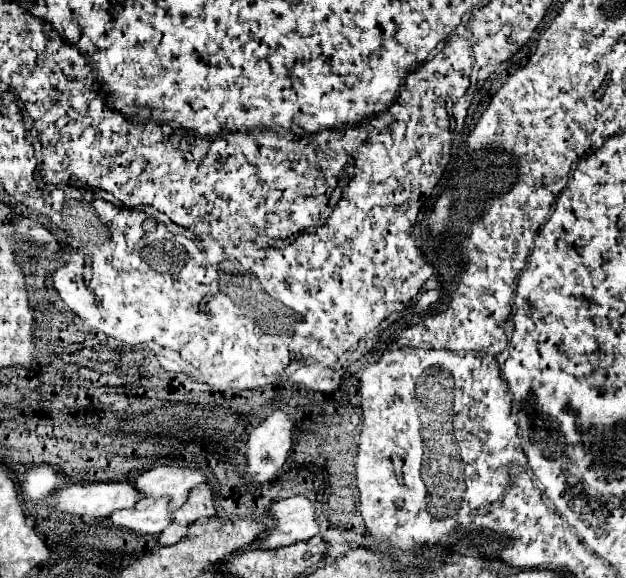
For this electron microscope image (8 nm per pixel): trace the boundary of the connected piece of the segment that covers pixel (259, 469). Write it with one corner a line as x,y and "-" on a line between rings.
274,411
260,423
246,443
244,481
250,485
270,481
294,449
294,433
296,421
284,411

